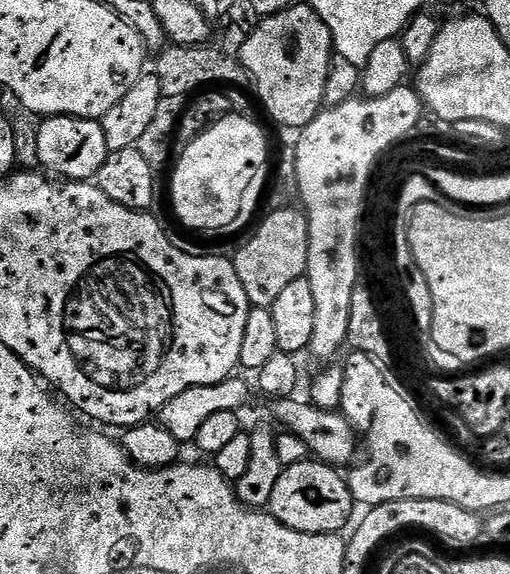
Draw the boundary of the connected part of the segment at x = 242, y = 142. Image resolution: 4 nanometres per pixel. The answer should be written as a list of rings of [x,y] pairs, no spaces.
[[[233,114],[222,118],[222,122],[218,122],[214,126],[210,126],[210,130],[206,130],[198,138],[194,138],[194,142],[183,145],[184,152],[175,161],[174,167],[171,169],[170,177],[172,176],[172,208],[176,211],[176,216],[188,228],[193,228],[196,232],[240,232],[252,220],[252,215],[256,212],[256,207],[262,204],[262,197],[266,192],[266,185],[270,180],[270,164],[268,168],[268,140],[264,137],[264,132],[251,120],[248,116],[239,116]]]

